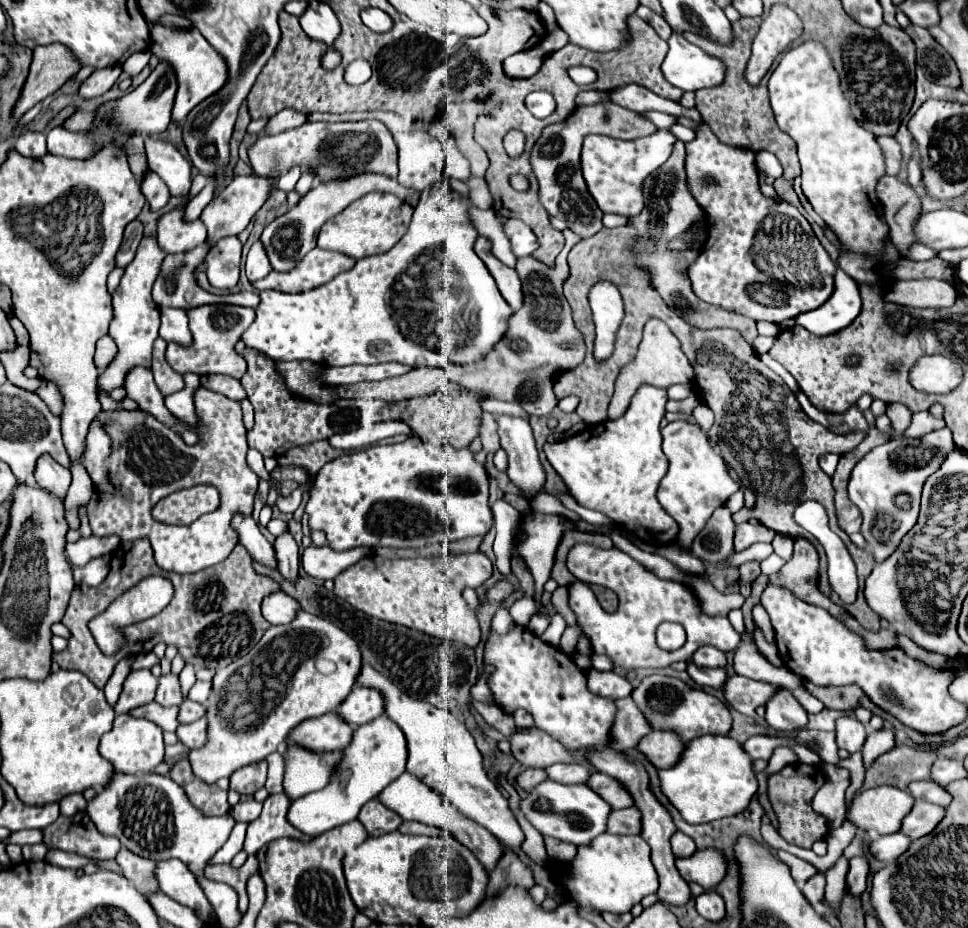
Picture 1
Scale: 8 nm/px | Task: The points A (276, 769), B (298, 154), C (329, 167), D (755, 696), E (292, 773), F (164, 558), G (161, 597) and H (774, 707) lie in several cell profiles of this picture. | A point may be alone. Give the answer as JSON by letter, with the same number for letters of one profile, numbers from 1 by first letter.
{"A":1,"B":2,"C":2,"D":3,"E":4,"F":5,"G":6,"H":7}

